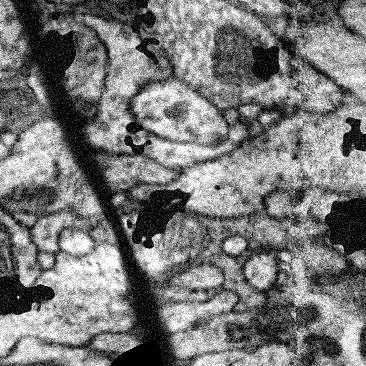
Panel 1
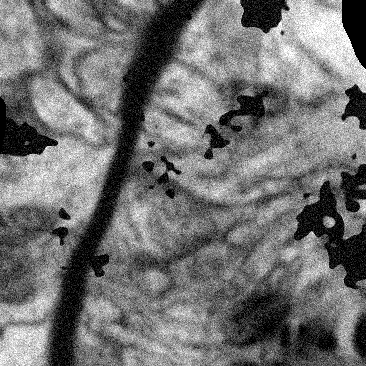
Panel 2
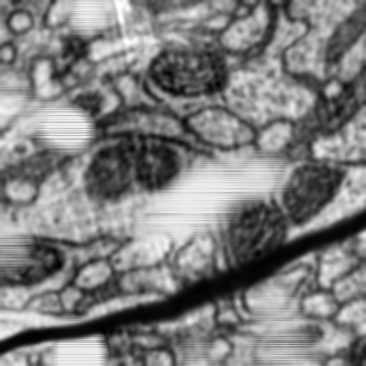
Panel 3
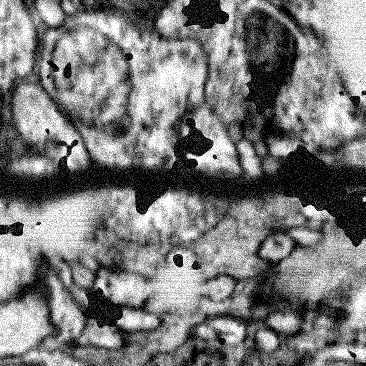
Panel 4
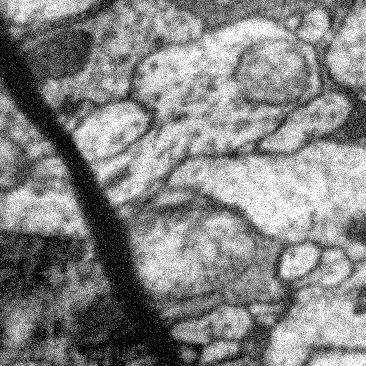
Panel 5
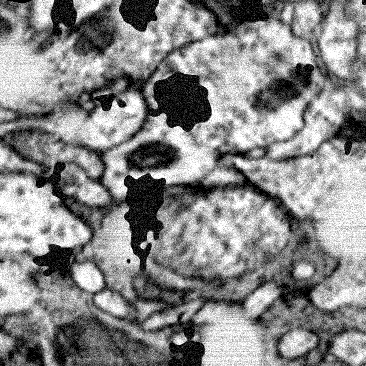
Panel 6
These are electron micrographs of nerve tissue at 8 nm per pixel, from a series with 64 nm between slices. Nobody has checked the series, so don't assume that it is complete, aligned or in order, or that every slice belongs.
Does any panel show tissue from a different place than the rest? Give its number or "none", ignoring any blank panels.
3

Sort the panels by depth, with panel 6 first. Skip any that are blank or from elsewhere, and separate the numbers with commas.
6, 5, 4, 2, 1

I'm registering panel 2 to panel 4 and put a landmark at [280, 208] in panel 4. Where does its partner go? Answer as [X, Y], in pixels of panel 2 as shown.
[264, 227]

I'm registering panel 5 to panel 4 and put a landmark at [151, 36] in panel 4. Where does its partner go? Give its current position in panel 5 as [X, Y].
[206, 36]

